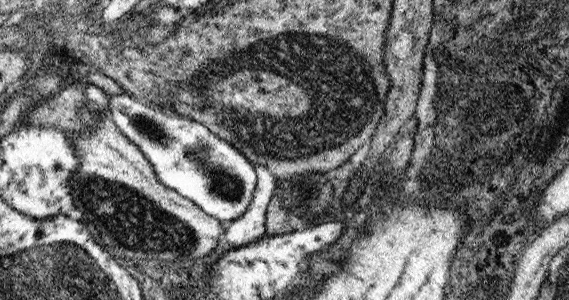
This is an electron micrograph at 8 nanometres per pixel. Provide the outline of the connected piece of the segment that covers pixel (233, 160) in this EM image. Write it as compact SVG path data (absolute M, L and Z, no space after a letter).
M125 93L109 95L107 109L117 129L139 146L165 187L191 200L224 224L241 217L248 209L257 184L255 167L243 153L217 137L206 125Z

